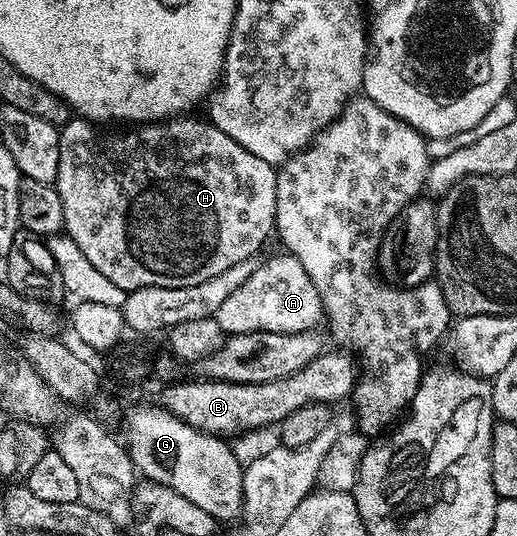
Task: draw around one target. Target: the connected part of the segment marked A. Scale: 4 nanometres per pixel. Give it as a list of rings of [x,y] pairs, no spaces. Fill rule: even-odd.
[[[281,253],[270,261],[258,264],[253,274],[227,299],[223,307],[215,315],[217,326],[226,334],[254,333],[255,331],[271,331],[272,333],[298,333],[318,328],[322,320],[319,291],[315,291],[315,283],[303,271],[303,263],[289,253]]]

